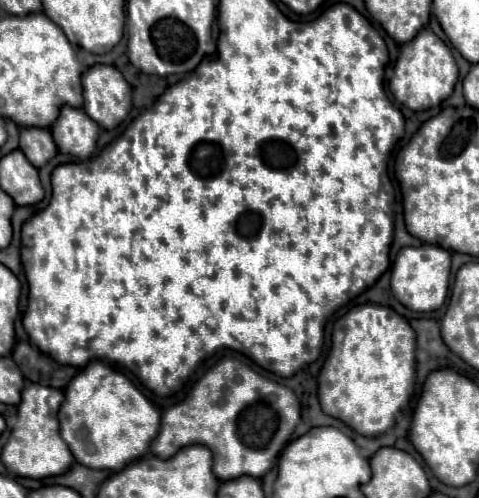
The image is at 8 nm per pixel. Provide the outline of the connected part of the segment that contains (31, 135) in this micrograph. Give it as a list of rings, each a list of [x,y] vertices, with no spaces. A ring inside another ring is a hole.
[[[21,128],[19,148],[35,168],[45,166],[57,154],[51,132],[45,128]]]

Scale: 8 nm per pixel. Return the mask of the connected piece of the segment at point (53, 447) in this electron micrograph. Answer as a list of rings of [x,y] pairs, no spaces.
[[[27,384],[23,390],[23,398],[17,412],[17,424],[3,448],[1,460],[13,476],[21,478],[47,478],[65,474],[73,466],[73,454],[69,446],[63,442],[59,434],[59,420],[57,412],[63,402],[63,392],[41,386],[41,384]]]

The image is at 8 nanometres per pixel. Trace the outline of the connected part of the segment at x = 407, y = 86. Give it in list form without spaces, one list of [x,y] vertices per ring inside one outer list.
[[[423,28],[411,42],[401,48],[401,54],[393,68],[393,78],[389,80],[389,90],[403,106],[411,108],[413,112],[423,112],[447,100],[455,88],[457,78],[459,70],[449,46],[439,40],[429,28]]]

